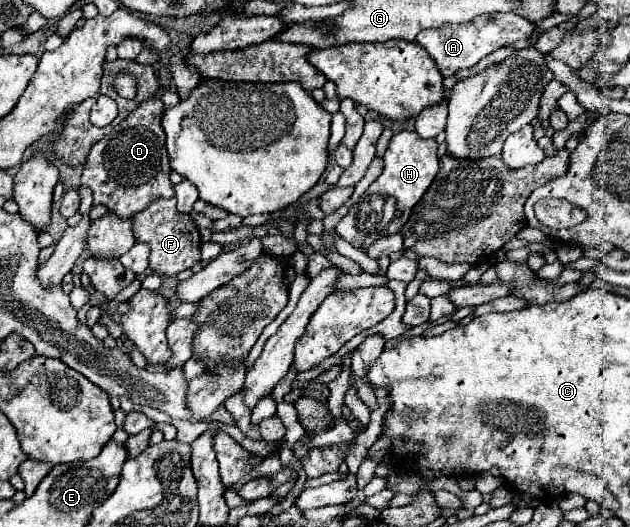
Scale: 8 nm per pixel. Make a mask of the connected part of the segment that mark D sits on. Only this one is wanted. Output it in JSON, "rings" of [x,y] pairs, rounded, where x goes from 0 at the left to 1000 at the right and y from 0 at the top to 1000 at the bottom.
{"rings":[[[232,190],[171,258],[146,277],[133,311],[130,349],[146,357],[149,387],[165,387],[181,406],[206,414],[225,402],[241,380],[276,372],[276,353],[267,338],[273,319],[260,277],[257,213],[257,190]]]}

